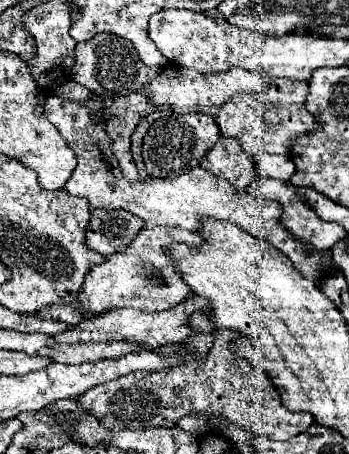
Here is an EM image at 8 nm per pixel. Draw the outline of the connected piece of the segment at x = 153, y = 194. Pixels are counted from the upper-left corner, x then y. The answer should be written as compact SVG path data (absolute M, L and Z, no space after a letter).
M48 95L44 105L44 117L58 129L58 133L68 141L78 157L78 165L72 177L66 183L66 191L76 197L86 197L90 201L90 209L126 209L138 215L146 227L180 227L188 231L198 231L204 217L232 221L240 229L252 233L258 239L268 241L278 251L282 251L298 272L306 279L317 282L330 275L331 269L327 264L322 265L321 257L332 257L330 251L316 251L316 247L298 241L292 233L280 223L282 221L282 207L276 201L256 197L248 191L236 191L226 179L220 179L208 173L202 167L196 167L176 179L146 179L130 183L122 177L118 159L112 153L112 141L106 135L106 117L102 121L92 119L92 111L96 109L96 101L88 105L80 105L74 101L64 101L56 95Z

